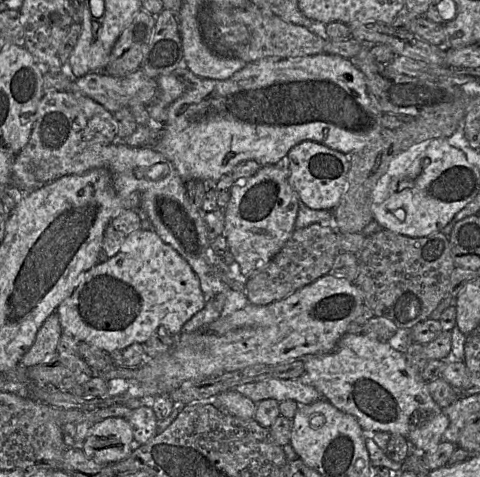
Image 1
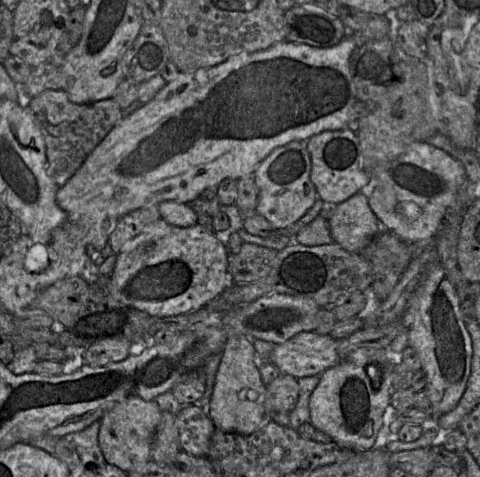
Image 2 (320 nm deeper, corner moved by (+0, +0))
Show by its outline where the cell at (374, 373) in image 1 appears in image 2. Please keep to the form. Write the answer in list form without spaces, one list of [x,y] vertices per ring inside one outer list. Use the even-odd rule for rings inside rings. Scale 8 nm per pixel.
[[[308,331],[274,345],[270,354],[270,362],[281,374],[292,375],[296,379],[321,375],[340,360],[335,339]]]

